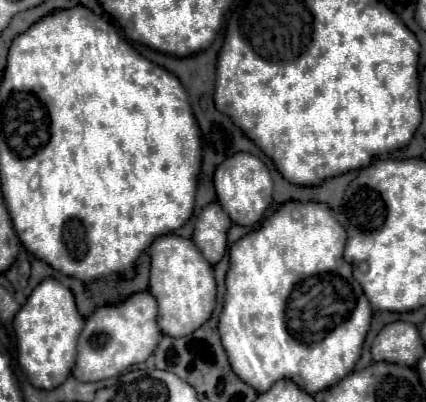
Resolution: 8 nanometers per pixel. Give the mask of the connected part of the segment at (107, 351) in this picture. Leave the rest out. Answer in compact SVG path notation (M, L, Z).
M150 292L130 296L120 306L102 306L88 320L78 338L78 358L74 378L80 382L100 382L118 376L126 368L144 362L160 342L160 328L156 324L158 308Z

